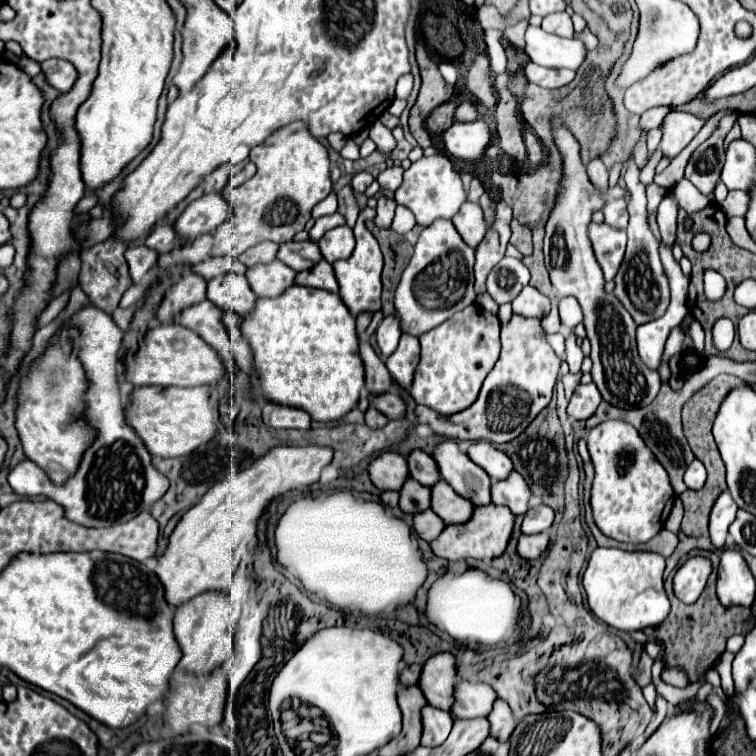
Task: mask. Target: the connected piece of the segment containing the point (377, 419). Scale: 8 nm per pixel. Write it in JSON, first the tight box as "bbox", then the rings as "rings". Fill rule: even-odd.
{"bbox":[365,405,387,427],"rings":[[[369,405],[369,409],[365,411],[365,423],[367,423],[369,427],[383,427],[383,425],[387,423],[387,417],[385,417],[381,411],[377,411],[375,407]]]}

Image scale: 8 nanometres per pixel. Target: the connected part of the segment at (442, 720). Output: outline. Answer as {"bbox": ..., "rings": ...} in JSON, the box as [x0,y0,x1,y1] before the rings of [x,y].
{"bbox":[421,705,453,747],"rings":[[[425,705],[421,709],[421,723],[423,723],[421,745],[425,745],[425,747],[437,747],[451,733],[453,719],[451,719],[451,715],[447,711],[439,711],[439,709],[431,707],[431,705]]]}

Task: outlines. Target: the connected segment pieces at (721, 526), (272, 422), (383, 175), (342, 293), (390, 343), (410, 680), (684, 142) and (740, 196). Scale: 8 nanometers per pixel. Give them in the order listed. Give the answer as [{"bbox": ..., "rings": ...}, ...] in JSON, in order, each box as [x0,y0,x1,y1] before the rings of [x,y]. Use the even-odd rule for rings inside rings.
[{"bbox":[709,491,737,547],"rings":[[[723,491],[715,499],[715,503],[711,507],[711,515],[709,515],[709,539],[711,539],[711,543],[715,547],[723,547],[725,545],[727,529],[729,529],[729,523],[733,523],[735,513],[737,513],[735,501],[731,499],[729,491]]]},{"bbox":[263,403,311,429],"rings":[[[267,403],[263,407],[263,421],[273,429],[309,429],[311,417],[303,409]]]},{"bbox":[377,165,403,191],"rings":[[[393,165],[393,167],[387,167],[385,171],[381,171],[377,175],[377,181],[381,185],[381,189],[389,189],[389,191],[395,191],[401,181],[403,181],[403,167],[401,165]]]},{"bbox":[333,217,383,315],"rings":[[[359,217],[355,229],[355,251],[349,259],[345,261],[339,261],[339,263],[333,263],[333,271],[335,271],[335,277],[337,277],[337,283],[339,283],[339,297],[341,301],[347,305],[347,309],[351,311],[351,315],[359,315],[363,311],[369,311],[369,313],[377,313],[381,309],[381,269],[383,269],[383,255],[381,255],[381,249],[379,249],[379,243],[377,239],[367,231],[363,219]]]},{"bbox":[375,315,401,357],"rings":[[[393,315],[385,317],[379,323],[379,327],[375,331],[375,337],[377,337],[377,347],[379,347],[379,351],[381,351],[383,357],[389,357],[397,349],[401,331],[399,331],[399,323],[395,323]]]},{"bbox":[399,665,421,685],"rings":[[[407,665],[407,667],[403,667],[401,673],[399,673],[399,683],[401,685],[417,685],[419,671],[421,671],[421,665]]]},{"bbox":[659,109,705,157],"rings":[[[677,109],[667,113],[663,121],[663,139],[659,145],[663,155],[677,157],[691,143],[691,139],[701,131],[703,123],[705,123],[703,119],[697,119],[695,115]]]},{"bbox":[721,191,749,217],"rings":[[[729,191],[725,201],[721,203],[721,211],[727,217],[743,217],[749,203],[749,195],[743,191]]]}]

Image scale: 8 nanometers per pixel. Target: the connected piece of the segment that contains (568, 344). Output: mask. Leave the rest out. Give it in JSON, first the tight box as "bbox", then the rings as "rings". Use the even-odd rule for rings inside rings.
{"bbox":[565,333,583,373],"rings":[[[569,333],[567,341],[565,341],[565,355],[567,355],[569,371],[579,373],[581,371],[581,361],[583,361],[583,351],[581,351],[581,347],[577,347],[575,339],[569,339],[569,337],[575,337],[575,333]]]}

